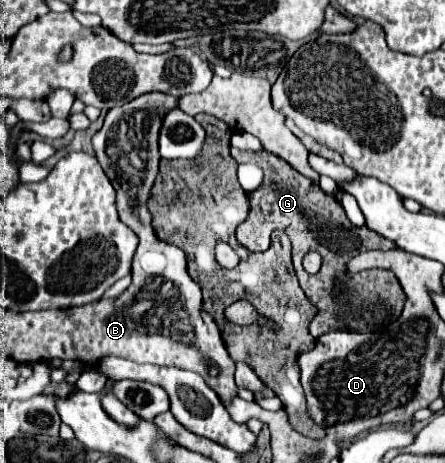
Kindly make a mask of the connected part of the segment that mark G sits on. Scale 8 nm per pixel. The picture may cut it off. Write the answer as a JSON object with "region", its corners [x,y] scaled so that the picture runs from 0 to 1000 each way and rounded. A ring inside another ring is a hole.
{"region":[[[521,322],[521,339],[530,348],[575,348],[593,369],[589,404],[562,417],[562,464],[530,499],[535,521],[553,538],[589,542],[589,512],[607,512],[607,503],[620,495],[643,499],[643,508],[656,521],[656,568],[674,620],[683,624],[692,646],[715,663],[715,680],[697,698],[697,719],[706,728],[773,711],[800,719],[840,719],[858,715],[899,685],[912,650],[899,611],[773,611],[782,598],[778,572],[791,559],[791,546],[773,542],[773,529],[804,529],[804,542],[818,546],[827,538],[872,542],[885,538],[885,525],[831,499],[822,486],[791,486],[760,430],[733,421],[719,408],[719,400],[701,395],[656,356],[638,352],[638,343],[602,326],[562,330],[539,322]],[[697,542],[724,551],[724,577],[715,594],[697,594],[679,577],[679,559]]]}

